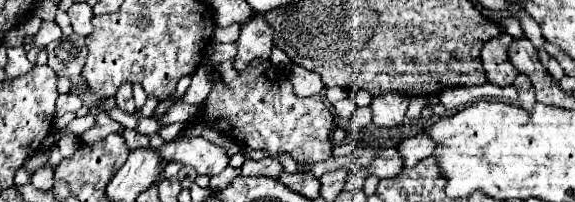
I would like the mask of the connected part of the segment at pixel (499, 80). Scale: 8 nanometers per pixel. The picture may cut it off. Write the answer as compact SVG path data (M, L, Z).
M501 33L497 37L491 37L487 43L483 43L481 49L481 65L485 69L487 81L499 87L511 85L517 77L515 67L507 59L507 47L513 41L511 35Z

